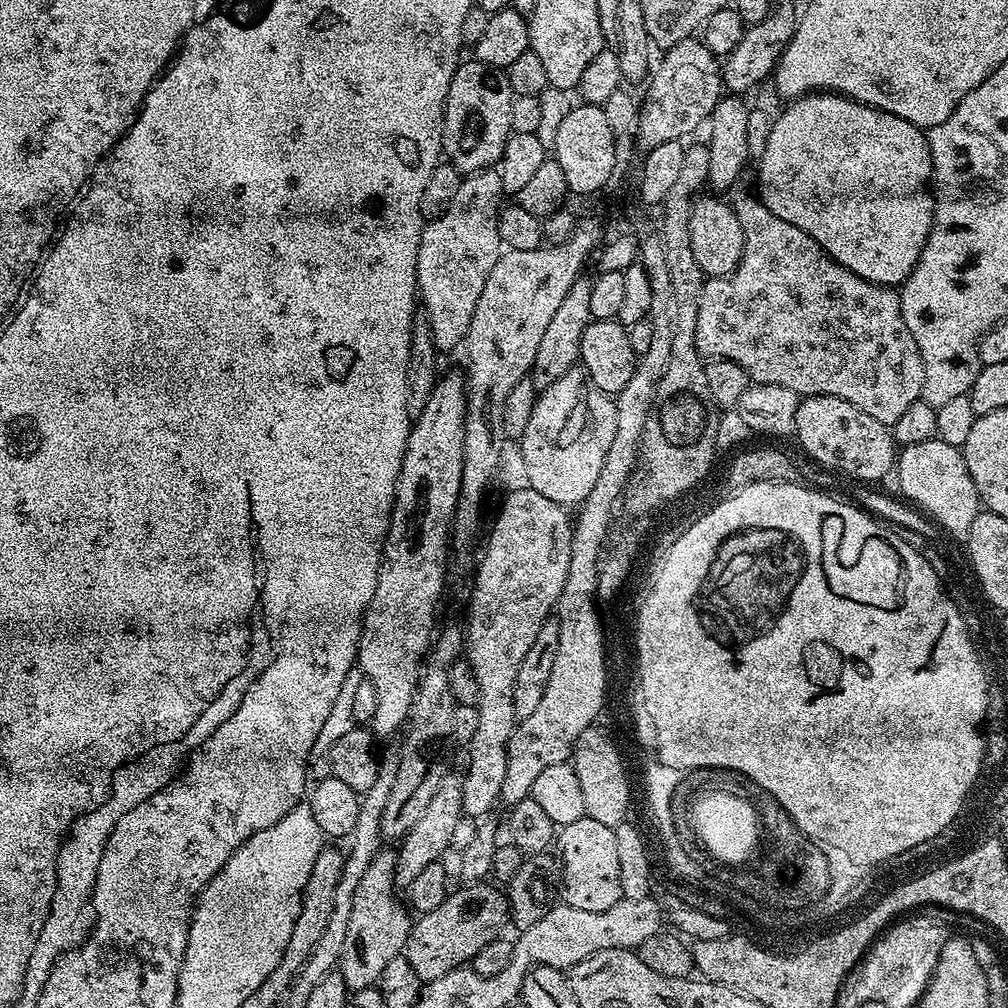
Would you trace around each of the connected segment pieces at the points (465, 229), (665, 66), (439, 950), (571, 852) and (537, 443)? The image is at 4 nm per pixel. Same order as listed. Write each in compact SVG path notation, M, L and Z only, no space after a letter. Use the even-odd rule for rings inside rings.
M495 167L473 172L461 179L458 194L454 194L443 214L423 225L416 259L416 290L433 332L433 342L441 353L463 345L470 318L474 318L474 306L482 298L482 286L486 286L486 278L494 270L494 262L498 262L502 251L498 209L505 196Z
M689 38L678 42L678 46L667 49L663 56L664 61L657 68L655 65L651 73L652 85L648 88L648 97L639 105L639 119L634 127L634 137L636 136L636 144L640 150L662 146L662 142L671 140L683 141L684 136L690 135L695 128L700 128L703 124L705 127L709 123L714 106L722 98L721 61L705 46L703 39Z
M488 882L465 883L462 888L449 891L446 902L438 906L438 910L430 910L423 913L413 923L408 932L408 943L404 945L402 955L414 966L414 974L418 974L421 982L437 980L442 978L442 974L453 972L455 968L461 967L465 962L471 962L474 954L486 946L486 942L497 939L504 928L504 923L509 923L508 898L503 891L491 888Z
M584 815L578 822L563 825L558 832L558 896L578 910L610 910L622 898L618 874L616 829Z
M583 366L566 370L566 374L558 378L558 382L543 389L536 397L534 414L530 414L526 434L518 442L520 456L524 459L527 487L538 490L538 494L565 506L582 505L602 471L602 464L606 462L606 452L610 449L615 432L615 412L613 397L594 386L590 374Z

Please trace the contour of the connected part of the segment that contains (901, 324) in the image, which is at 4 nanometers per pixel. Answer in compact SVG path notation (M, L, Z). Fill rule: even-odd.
M744 182L731 189L730 203L742 225L744 249L738 266L729 276L705 279L696 319L696 348L701 357L738 362L738 366L748 371L749 381L758 384L789 388L801 398L842 398L886 426L898 422L906 406L920 399L924 381L922 354L918 342L914 342L914 334L910 334L910 326L906 326L906 318L902 318L899 291L892 286L871 284L846 270L810 234L772 213Z

